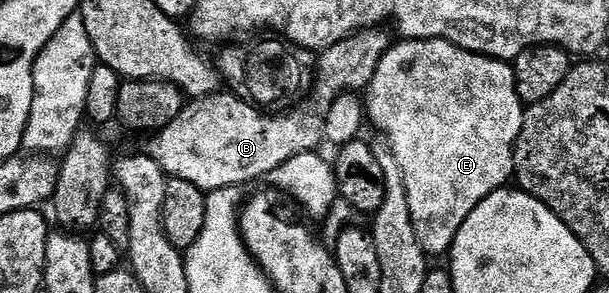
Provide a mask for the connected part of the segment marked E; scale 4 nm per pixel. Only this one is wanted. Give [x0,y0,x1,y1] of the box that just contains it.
[363,39,526,255]

